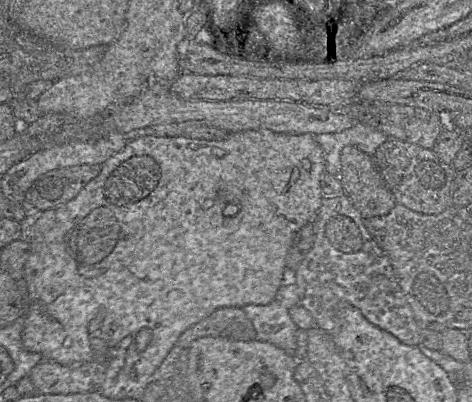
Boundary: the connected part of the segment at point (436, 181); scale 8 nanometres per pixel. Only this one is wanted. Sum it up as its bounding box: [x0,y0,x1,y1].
[373,138,456,215]

